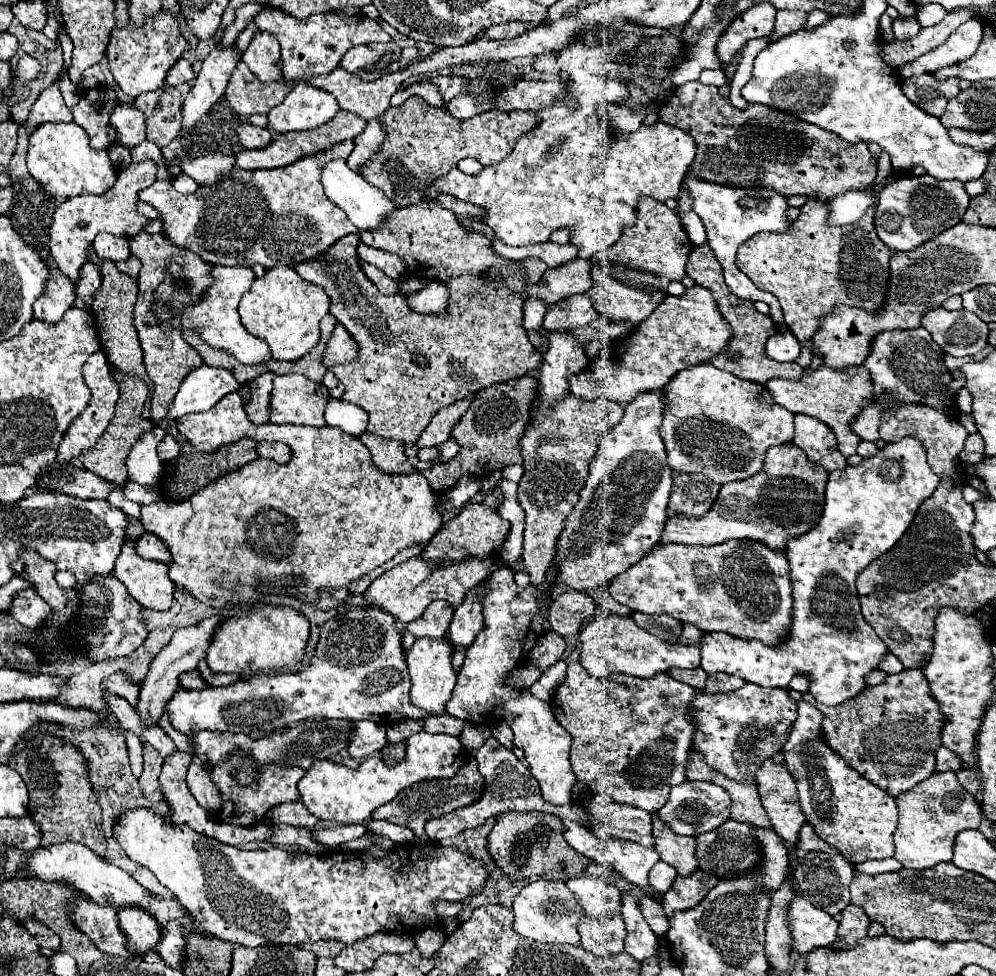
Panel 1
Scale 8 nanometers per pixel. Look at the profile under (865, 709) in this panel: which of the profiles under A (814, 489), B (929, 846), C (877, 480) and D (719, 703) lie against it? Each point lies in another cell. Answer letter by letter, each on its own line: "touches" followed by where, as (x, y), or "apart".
A: apart
B: touches (915, 784)
C: touches (838, 703)
D: touches (791, 696)

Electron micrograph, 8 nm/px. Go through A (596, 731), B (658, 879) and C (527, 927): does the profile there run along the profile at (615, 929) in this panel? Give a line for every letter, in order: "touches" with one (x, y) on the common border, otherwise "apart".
A: apart
B: apart
C: touches (577, 929)

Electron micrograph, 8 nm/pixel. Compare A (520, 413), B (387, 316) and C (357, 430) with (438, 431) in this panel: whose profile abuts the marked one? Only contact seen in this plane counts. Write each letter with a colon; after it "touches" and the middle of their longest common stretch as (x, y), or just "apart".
A: touches (461, 416)
B: touches (438, 411)
C: apart

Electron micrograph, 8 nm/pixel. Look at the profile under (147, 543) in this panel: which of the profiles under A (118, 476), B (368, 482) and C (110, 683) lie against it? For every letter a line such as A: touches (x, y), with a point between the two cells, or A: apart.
A: apart
B: touches (164, 542)
C: apart

